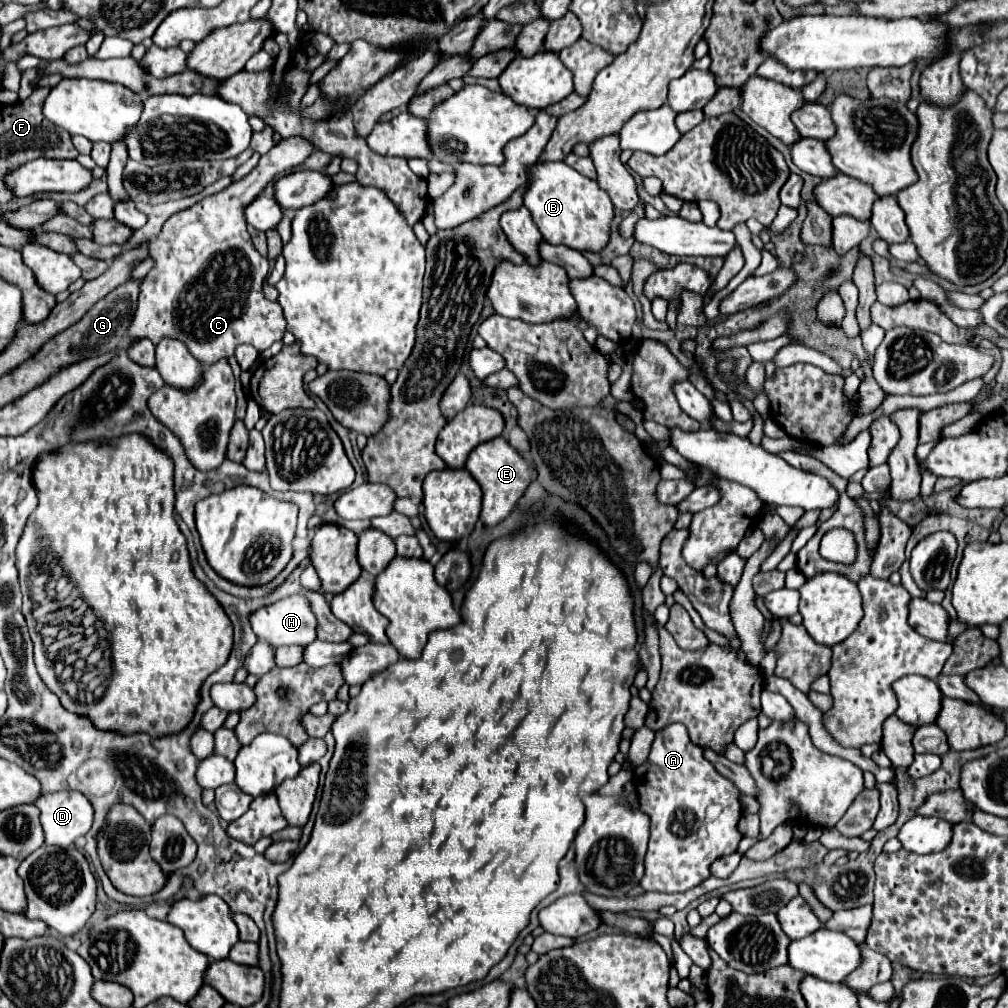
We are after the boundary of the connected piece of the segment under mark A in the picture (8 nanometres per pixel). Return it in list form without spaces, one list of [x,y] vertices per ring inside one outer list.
[[[676,723],[656,733],[652,751],[648,759],[634,769],[632,781],[636,785],[640,809],[650,817],[650,841],[644,861],[646,871],[644,877],[640,879],[640,887],[644,891],[662,891],[662,893],[688,891],[710,877],[708,869],[714,863],[714,859],[736,851],[742,839],[742,833],[738,831],[738,821],[742,817],[742,805],[740,805],[742,793],[732,781],[720,775],[714,769],[714,765],[704,757],[704,751],[690,741],[684,725]]]

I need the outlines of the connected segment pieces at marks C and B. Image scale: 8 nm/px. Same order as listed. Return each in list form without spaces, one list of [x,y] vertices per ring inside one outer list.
[[[294,137],[288,141],[280,141],[272,147],[264,157],[260,157],[258,165],[238,183],[232,183],[228,189],[202,199],[200,203],[172,215],[158,237],[150,243],[150,257],[156,259],[156,267],[144,277],[138,297],[138,309],[134,313],[132,325],[118,349],[128,349],[138,339],[150,339],[154,345],[156,341],[170,337],[178,339],[186,345],[186,349],[206,365],[212,365],[220,359],[228,359],[234,355],[234,347],[240,343],[248,343],[260,353],[268,349],[274,341],[280,341],[286,333],[286,321],[278,303],[268,301],[262,295],[262,285],[268,275],[268,259],[262,257],[246,231],[246,215],[244,209],[272,183],[280,173],[290,171],[292,167],[300,165],[310,153],[312,145],[304,145],[304,141],[296,141]]]
[[[564,161],[534,165],[528,171],[532,175],[532,185],[524,195],[524,207],[530,211],[544,241],[550,245],[566,245],[580,253],[600,253],[610,241],[614,219],[614,205],[608,193],[604,193],[596,181],[576,173]]]

